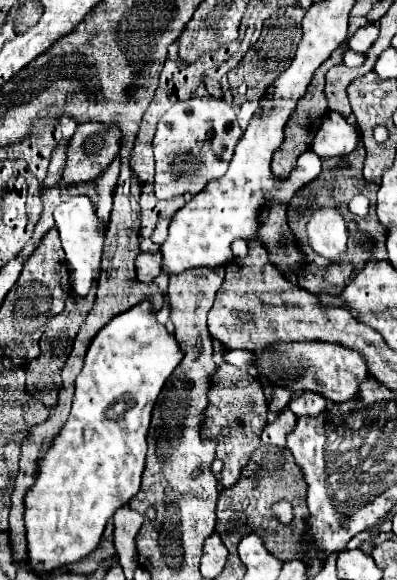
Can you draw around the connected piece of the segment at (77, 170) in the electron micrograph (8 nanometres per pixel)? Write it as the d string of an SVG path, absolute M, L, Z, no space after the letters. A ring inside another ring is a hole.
M100 122L80 124L68 144L68 160L62 180L66 184L90 182L104 172L120 152L120 128L104 128Z

